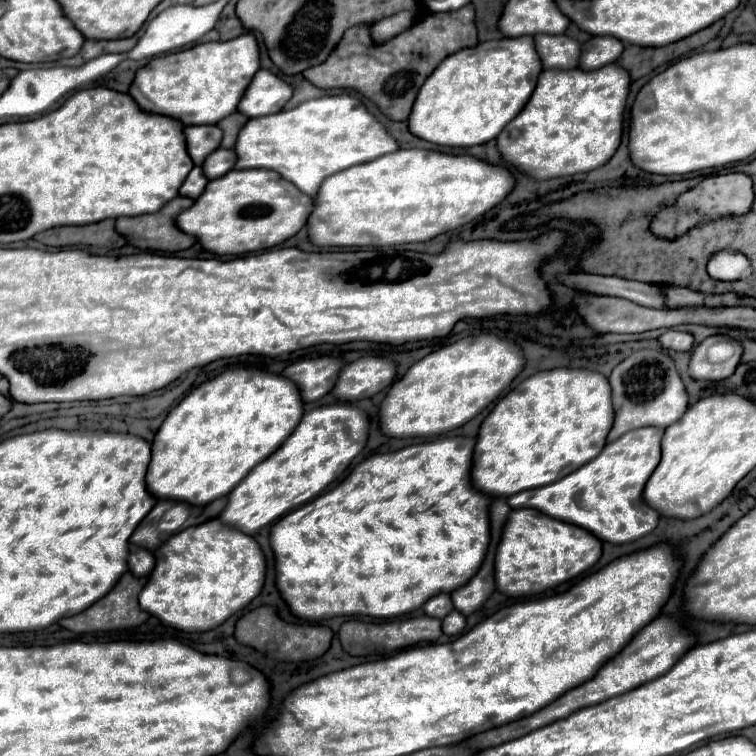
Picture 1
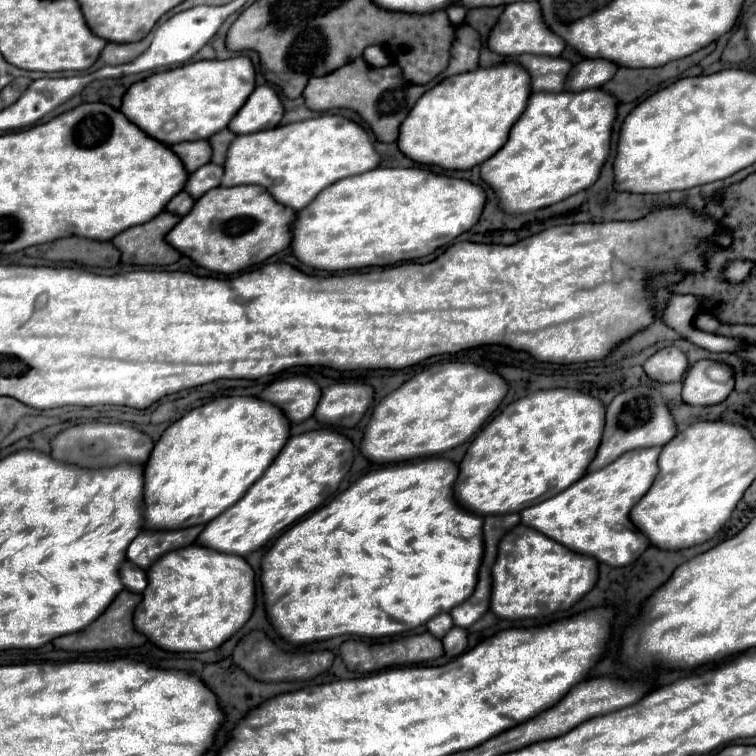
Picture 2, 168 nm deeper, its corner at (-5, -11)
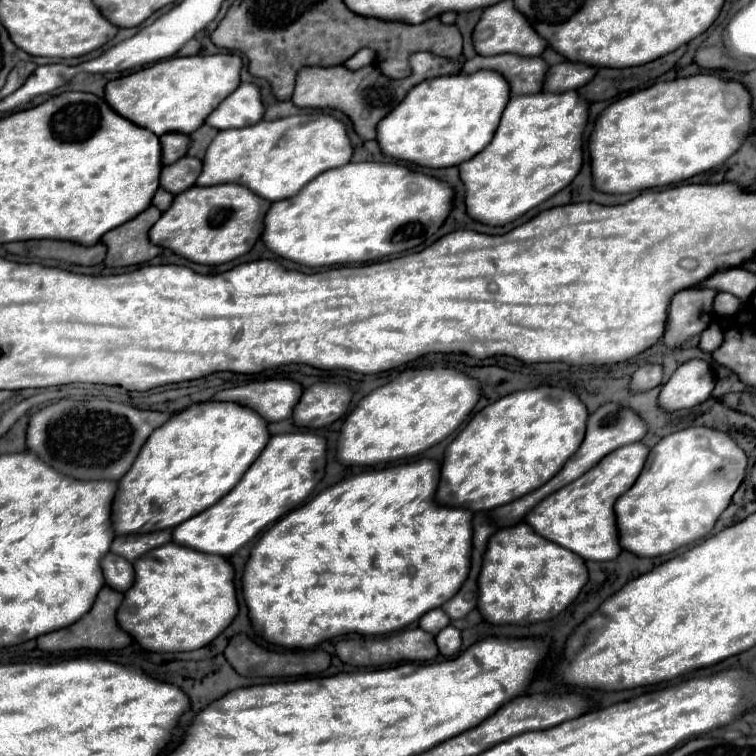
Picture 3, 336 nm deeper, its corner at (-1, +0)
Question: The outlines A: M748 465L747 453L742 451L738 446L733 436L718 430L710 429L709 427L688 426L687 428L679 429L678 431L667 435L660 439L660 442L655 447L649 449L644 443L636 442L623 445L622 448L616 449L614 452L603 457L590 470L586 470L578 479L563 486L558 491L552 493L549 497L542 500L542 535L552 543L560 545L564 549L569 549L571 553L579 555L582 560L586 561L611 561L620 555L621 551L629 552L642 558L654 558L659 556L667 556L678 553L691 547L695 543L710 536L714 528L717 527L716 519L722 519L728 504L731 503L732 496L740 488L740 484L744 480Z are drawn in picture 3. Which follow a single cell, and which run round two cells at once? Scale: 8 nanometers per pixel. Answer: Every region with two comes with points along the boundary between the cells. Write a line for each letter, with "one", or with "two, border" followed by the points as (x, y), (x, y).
A: two, border (650, 449), (634, 482), (613, 504), (617, 542), (623, 549)

